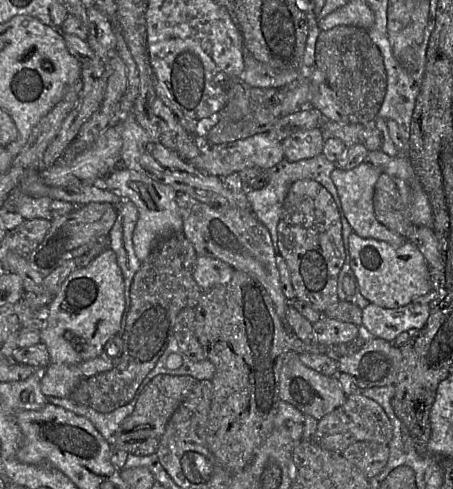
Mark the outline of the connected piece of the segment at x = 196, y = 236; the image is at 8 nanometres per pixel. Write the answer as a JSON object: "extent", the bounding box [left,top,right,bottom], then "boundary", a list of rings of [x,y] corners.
{"extent":[176,192,292,321],"boundary":[[[182,192],[177,193],[176,201],[183,221],[182,233],[192,243],[197,255],[218,259],[229,264],[229,266],[235,270],[244,271],[258,279],[268,291],[277,315],[284,321],[286,309],[292,301],[288,301],[281,290],[280,276],[276,265],[270,232],[267,227],[257,219],[254,212],[236,207],[213,207],[201,203]]]}

